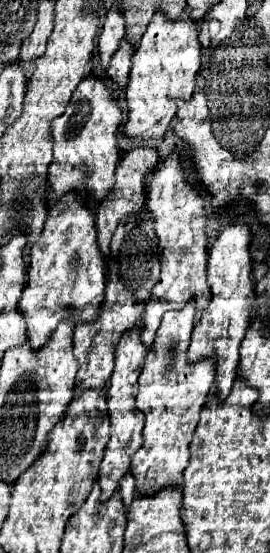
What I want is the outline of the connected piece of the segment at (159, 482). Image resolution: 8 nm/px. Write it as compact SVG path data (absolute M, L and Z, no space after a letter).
M187 302L183 310L173 310L167 312L161 320L161 326L155 336L153 350L149 350L145 368L139 376L139 394L137 394L137 408L145 414L145 428L143 428L143 446L133 454L131 458L131 468L129 472L135 478L135 492L137 496L151 496L153 492L159 492L169 486L181 486L183 470L189 460L189 442L191 436L197 428L199 422L199 412L205 406L205 400L211 392L211 386L215 382L215 360L207 358L197 364L187 362L187 348L191 340L191 330L193 330L193 320L195 320L195 302Z

